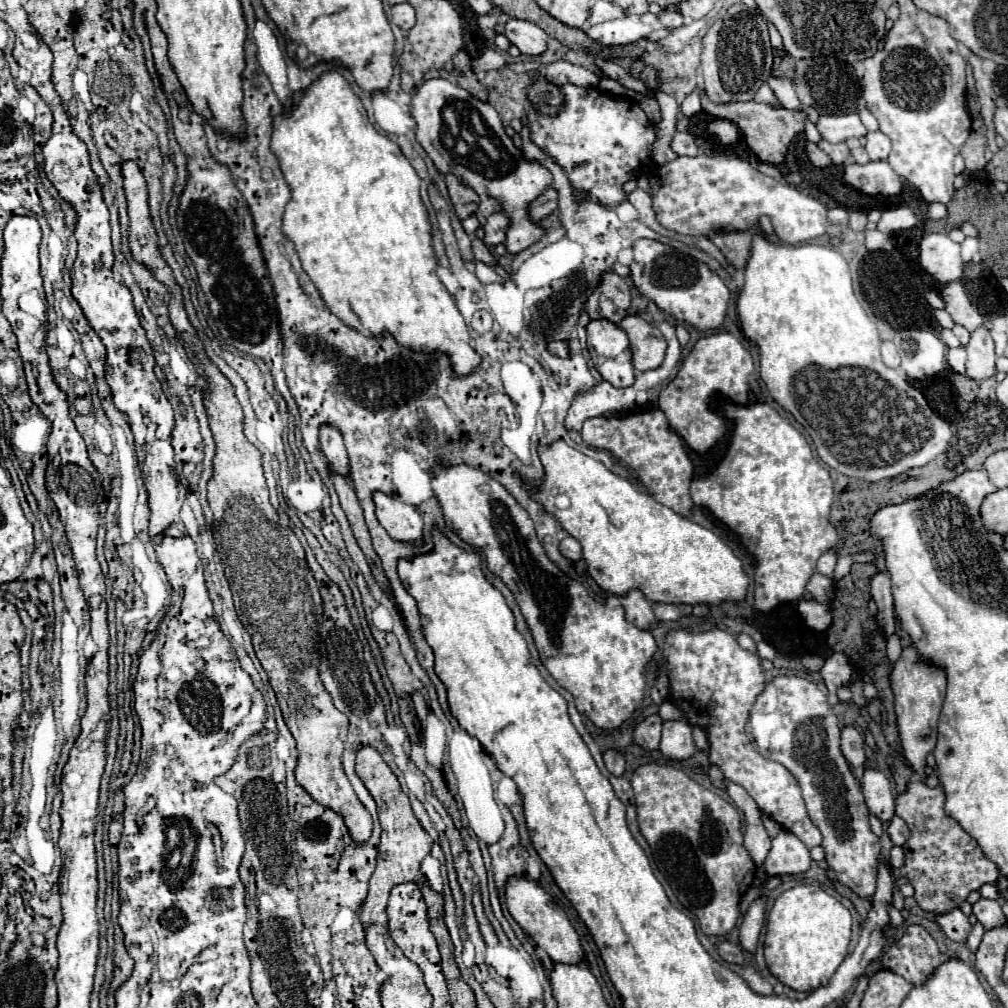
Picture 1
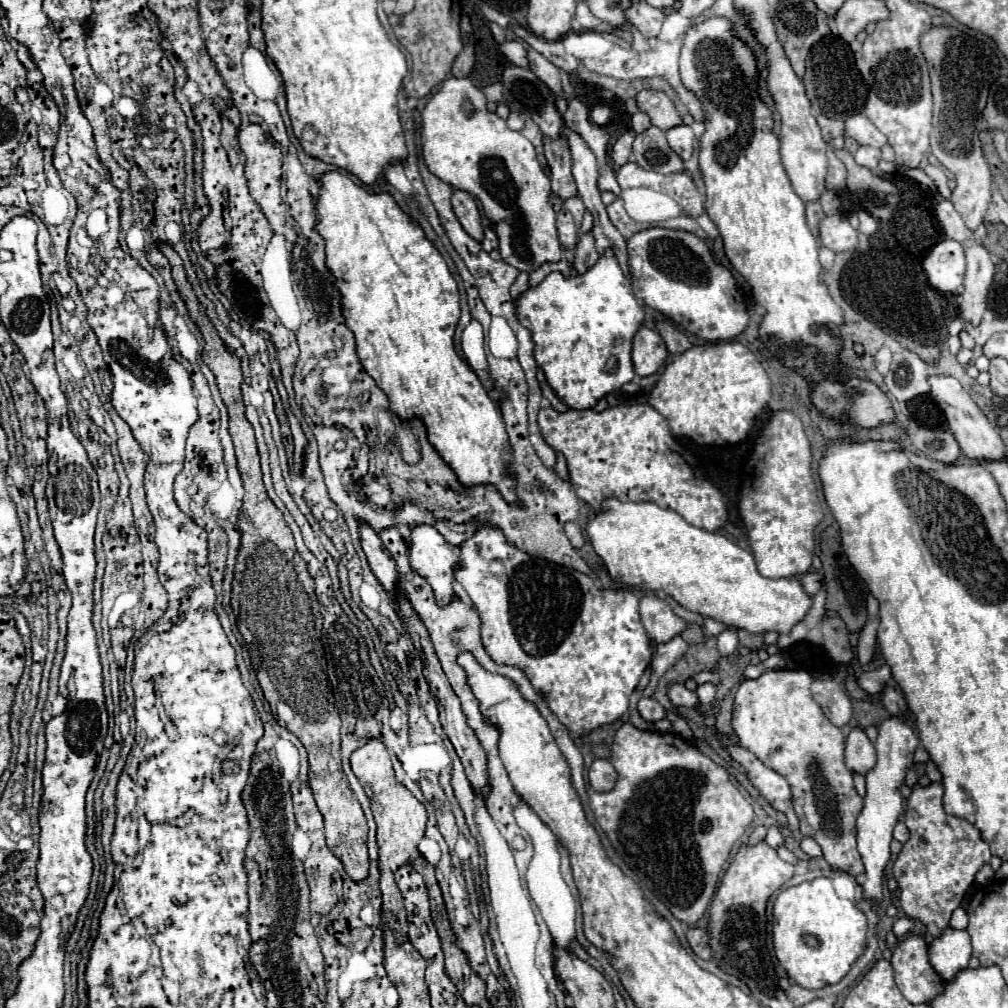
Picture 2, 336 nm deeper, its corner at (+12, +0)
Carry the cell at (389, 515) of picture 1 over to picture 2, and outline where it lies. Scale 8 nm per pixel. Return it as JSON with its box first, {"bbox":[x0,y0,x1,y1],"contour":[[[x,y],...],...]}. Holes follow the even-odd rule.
{"bbox":[409,525,459,607],"contour":[[[417,525],[411,529],[409,561],[411,567],[433,587],[437,605],[447,607],[455,599],[453,571],[459,563],[459,551],[431,525]]]}

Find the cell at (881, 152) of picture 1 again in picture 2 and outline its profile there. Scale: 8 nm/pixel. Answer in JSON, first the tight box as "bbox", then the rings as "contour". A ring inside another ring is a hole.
{"bbox":[855,147,881,171],"contour":[[[859,147],[859,151],[855,153],[855,161],[871,171],[877,169],[877,163],[881,161],[881,151],[875,147]]]}

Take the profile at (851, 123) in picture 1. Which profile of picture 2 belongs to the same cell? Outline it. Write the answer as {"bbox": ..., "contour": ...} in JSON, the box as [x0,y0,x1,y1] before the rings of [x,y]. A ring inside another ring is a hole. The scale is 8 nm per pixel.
{"bbox":[845,113,887,149],"contour":[[[861,113],[845,121],[845,137],[855,139],[859,145],[869,145],[877,149],[887,145],[887,137]]]}

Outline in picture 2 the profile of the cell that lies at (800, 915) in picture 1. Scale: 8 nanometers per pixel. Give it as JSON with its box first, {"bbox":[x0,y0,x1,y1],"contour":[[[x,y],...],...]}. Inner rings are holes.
{"bbox":[773,877,867,989],"contour":[[[819,877],[795,887],[787,887],[779,893],[773,909],[773,943],[779,963],[787,975],[805,989],[821,989],[839,983],[851,969],[851,965],[865,953],[867,947],[867,917],[851,899],[841,899],[833,891],[829,877]]]}

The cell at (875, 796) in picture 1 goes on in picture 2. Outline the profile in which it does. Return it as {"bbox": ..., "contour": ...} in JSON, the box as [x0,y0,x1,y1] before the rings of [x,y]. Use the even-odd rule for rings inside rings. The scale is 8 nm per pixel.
{"bbox":[845,727,875,775],"contour":[[[853,727],[845,741],[845,765],[861,775],[875,767],[875,747],[861,727]]]}

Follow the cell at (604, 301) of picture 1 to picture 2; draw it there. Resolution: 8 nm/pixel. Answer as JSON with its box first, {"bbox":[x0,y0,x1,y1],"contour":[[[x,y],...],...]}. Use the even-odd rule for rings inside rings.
{"bbox":[575,231,599,273],"contour":[[[587,231],[579,237],[577,241],[577,247],[575,247],[575,269],[577,273],[585,273],[589,269],[589,265],[595,265],[599,259],[599,253],[595,249],[595,239],[593,239],[593,233]]]}

